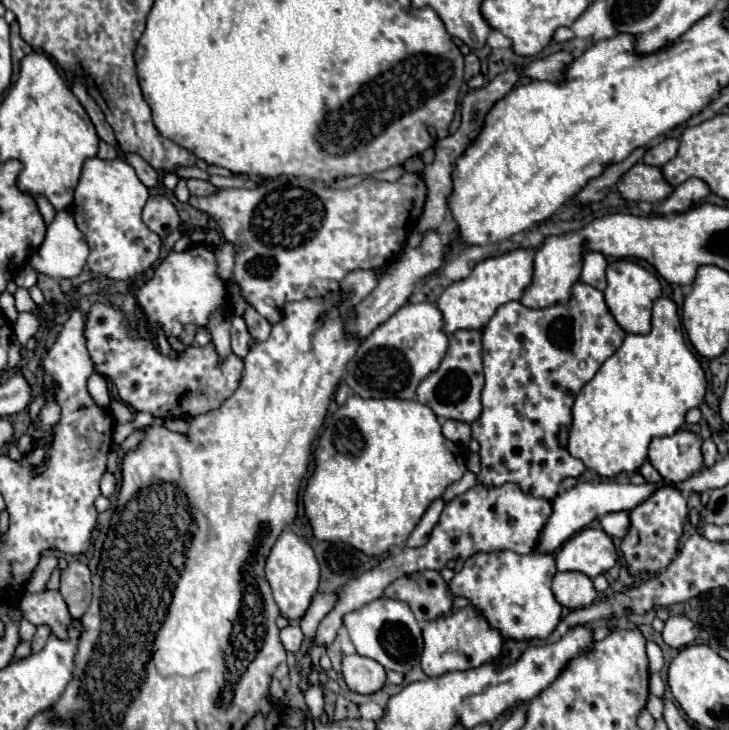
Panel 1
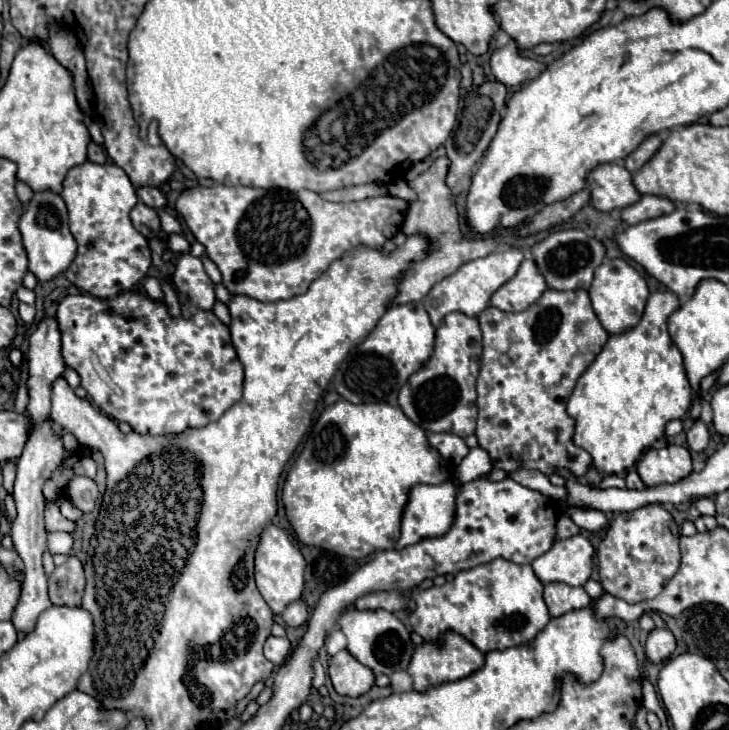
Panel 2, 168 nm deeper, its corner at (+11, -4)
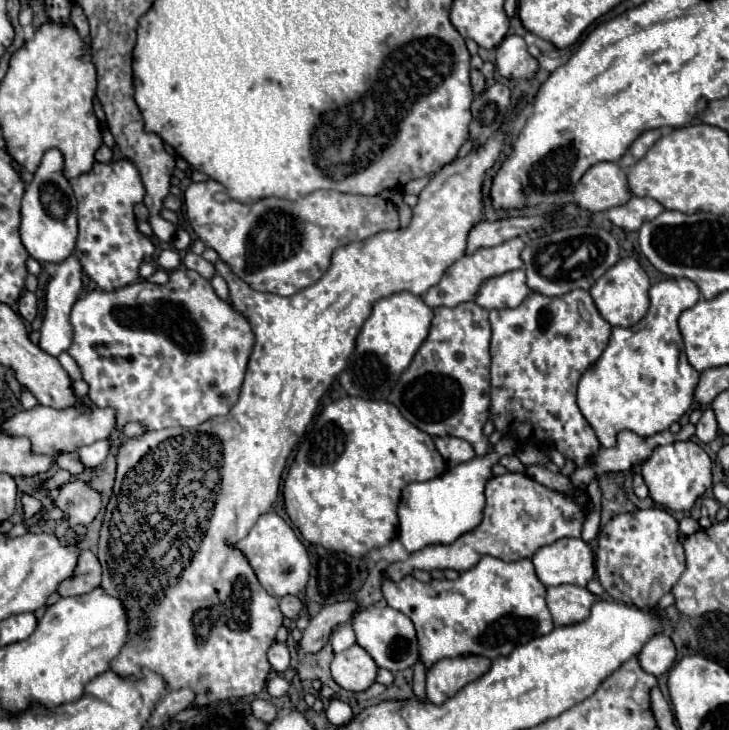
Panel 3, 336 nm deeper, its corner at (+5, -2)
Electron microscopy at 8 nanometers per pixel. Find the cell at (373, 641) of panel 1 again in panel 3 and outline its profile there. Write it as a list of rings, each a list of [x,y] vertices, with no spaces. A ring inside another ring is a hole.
[[[371,606],[359,610],[353,616],[353,630],[357,636],[357,644],[371,654],[371,658],[377,662],[379,668],[397,672],[397,670],[411,668],[417,662],[417,636],[415,636],[413,622],[399,610],[393,610],[389,606],[385,608]]]

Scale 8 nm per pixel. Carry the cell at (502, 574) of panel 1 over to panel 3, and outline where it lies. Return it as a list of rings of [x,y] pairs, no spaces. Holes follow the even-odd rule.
[[[483,556],[471,570],[461,572],[455,580],[431,580],[431,582],[419,582],[411,574],[401,578],[399,582],[383,580],[381,586],[383,598],[387,604],[411,618],[417,630],[419,638],[419,660],[425,668],[431,668],[435,662],[443,658],[457,658],[457,656],[485,656],[485,658],[499,658],[511,654],[511,650],[519,644],[525,644],[537,636],[549,634],[553,626],[551,612],[545,602],[545,586],[539,582],[535,574],[535,566],[529,558],[517,560],[517,562],[503,562],[501,558]]]

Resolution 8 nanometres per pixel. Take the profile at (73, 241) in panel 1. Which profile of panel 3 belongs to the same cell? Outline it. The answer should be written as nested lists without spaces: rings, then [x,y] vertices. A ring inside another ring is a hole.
[[[51,148],[43,154],[31,184],[25,186],[21,204],[21,240],[29,256],[39,262],[63,262],[75,248],[77,240],[77,202],[69,180],[63,174],[63,154]]]

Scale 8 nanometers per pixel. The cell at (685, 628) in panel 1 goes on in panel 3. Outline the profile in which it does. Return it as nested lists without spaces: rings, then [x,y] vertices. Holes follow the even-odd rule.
[[[657,634],[641,648],[637,658],[645,672],[661,676],[671,668],[675,660],[675,646],[667,634]]]

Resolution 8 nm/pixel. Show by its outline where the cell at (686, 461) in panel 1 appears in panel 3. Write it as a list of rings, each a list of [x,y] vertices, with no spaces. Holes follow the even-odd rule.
[[[673,442],[667,446],[657,446],[649,460],[641,466],[643,480],[649,488],[649,496],[655,504],[669,510],[691,510],[695,502],[711,488],[711,458],[697,442]]]

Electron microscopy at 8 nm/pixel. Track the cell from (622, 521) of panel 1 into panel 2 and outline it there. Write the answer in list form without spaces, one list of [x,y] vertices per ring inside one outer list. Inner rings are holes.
[[[567,508],[565,514],[571,516],[571,520],[589,532],[599,532],[601,528],[607,526],[607,516],[599,510],[583,510],[583,508]]]

